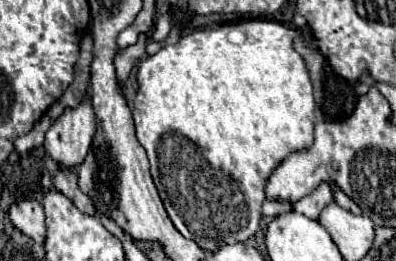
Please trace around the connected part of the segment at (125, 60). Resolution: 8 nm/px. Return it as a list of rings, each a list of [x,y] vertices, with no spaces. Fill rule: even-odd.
[[[141,38],[135,46],[129,46],[125,50],[121,50],[117,56],[115,56],[115,68],[117,68],[117,80],[119,80],[119,86],[123,88],[125,86],[125,80],[129,76],[129,72],[133,70],[133,66],[145,56],[145,38]]]

